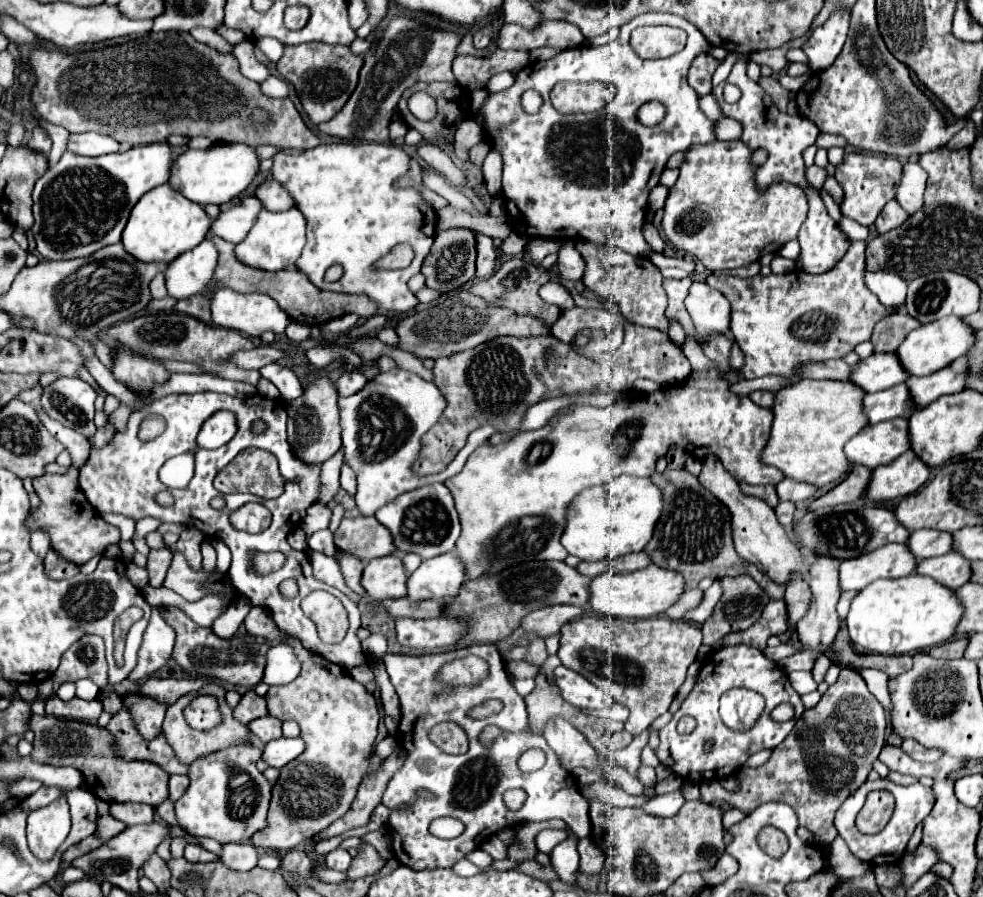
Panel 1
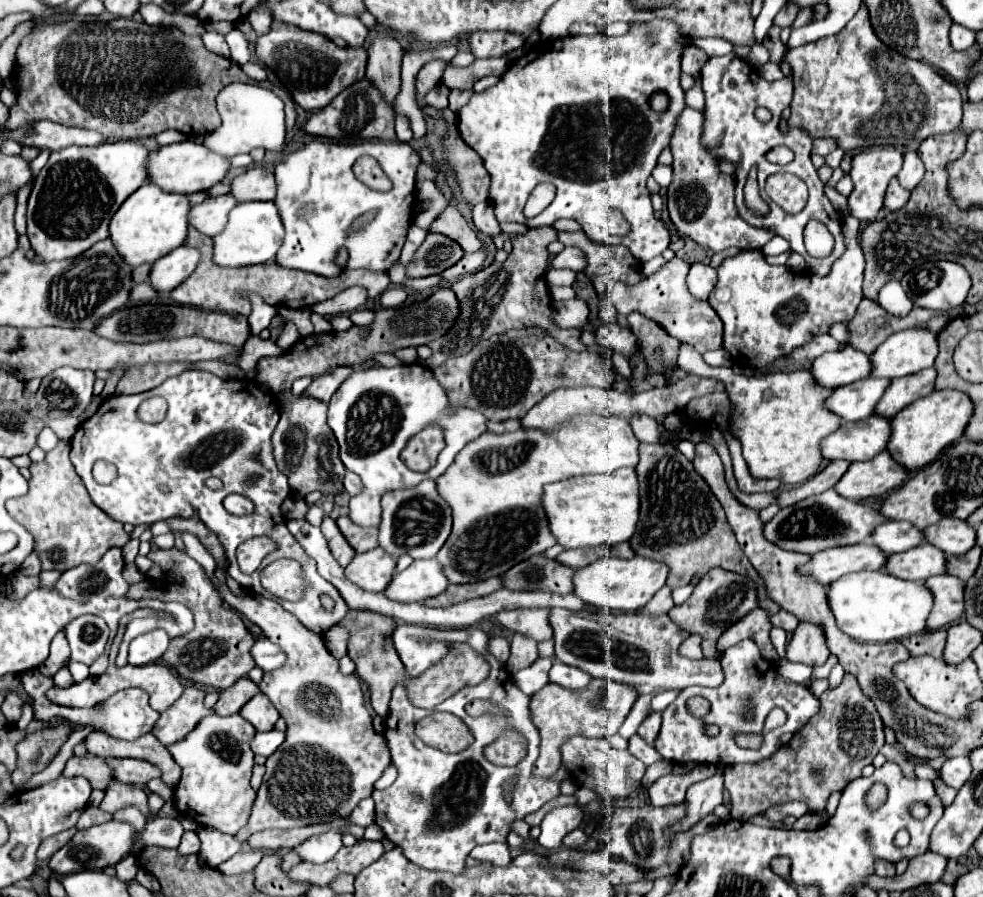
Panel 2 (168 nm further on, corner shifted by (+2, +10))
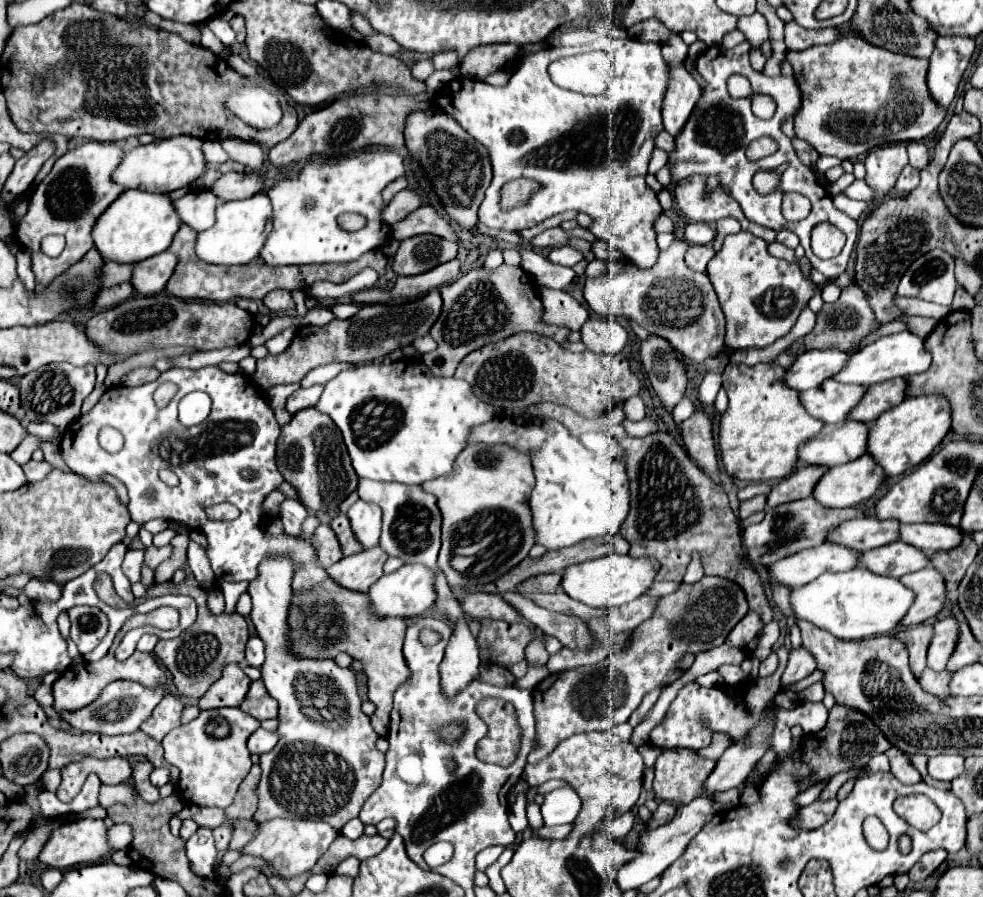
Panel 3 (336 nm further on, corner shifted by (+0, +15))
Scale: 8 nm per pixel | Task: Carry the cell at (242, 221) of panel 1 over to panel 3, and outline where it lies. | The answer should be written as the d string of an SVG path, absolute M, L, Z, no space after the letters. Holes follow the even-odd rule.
M198 190L190 192L184 198L176 200L176 212L180 212L180 218L184 224L194 228L196 232L212 228L216 222L216 206L220 198L210 190Z

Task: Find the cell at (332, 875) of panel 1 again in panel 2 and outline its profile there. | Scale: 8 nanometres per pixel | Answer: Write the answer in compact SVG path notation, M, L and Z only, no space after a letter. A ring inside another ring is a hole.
M280 849L276 851L275 854L282 857L282 870L285 873L288 873L291 867L293 867L294 865L297 865L302 862L302 860L295 853L291 853L291 851L288 850Z

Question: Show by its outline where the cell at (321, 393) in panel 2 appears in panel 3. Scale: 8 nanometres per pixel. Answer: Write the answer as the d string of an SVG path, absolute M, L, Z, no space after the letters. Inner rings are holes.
M314 384L310 388L298 388L286 402L286 408L290 414L304 410L308 406L316 406L316 402L320 400L320 394L324 390L324 384Z

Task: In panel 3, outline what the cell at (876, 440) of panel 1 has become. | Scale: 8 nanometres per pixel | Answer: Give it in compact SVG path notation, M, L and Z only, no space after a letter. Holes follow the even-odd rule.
M836 422L826 424L820 434L800 446L800 462L820 464L826 468L852 462L868 450L870 426L864 422Z

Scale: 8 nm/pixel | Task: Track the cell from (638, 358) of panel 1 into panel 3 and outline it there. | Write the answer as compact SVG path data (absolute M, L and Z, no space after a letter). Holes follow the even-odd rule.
M612 318L588 320L582 326L582 342L592 352L618 354L622 350L622 340L626 340L626 330Z

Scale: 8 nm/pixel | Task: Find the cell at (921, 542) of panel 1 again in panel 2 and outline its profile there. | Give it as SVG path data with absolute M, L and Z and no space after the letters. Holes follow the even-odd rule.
M886 521L872 533L872 543L878 545L886 555L912 549L922 543L922 531L906 521Z

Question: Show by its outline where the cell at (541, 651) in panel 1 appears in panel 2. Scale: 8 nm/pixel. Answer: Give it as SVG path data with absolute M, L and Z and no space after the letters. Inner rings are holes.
M514 635L512 639L512 649L510 649L510 659L506 661L506 669L510 673L516 673L528 665L532 665L538 659L536 643L530 641L524 635Z

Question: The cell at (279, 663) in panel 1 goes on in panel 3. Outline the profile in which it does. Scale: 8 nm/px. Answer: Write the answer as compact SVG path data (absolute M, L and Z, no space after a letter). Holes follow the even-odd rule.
M252 636L246 644L246 662L254 668L260 668L264 664L264 642L258 636Z

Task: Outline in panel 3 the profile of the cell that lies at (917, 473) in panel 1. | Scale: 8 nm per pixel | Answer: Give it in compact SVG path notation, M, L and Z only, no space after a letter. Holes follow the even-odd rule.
M864 454L848 464L828 468L812 496L828 508L856 506L858 502L868 500L882 486L884 476L884 468L880 468L872 456Z

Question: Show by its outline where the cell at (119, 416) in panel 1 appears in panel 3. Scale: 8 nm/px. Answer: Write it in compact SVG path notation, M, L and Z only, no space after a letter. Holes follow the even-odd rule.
M136 368L132 372L128 372L126 376L122 376L122 384L124 386L140 386L146 382L154 382L160 376L160 372L156 368Z

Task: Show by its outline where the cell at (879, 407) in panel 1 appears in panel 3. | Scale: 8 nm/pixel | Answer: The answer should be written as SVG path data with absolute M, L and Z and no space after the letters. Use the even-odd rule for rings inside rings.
M826 380L820 388L800 392L800 402L808 414L824 422L842 422L864 398L864 386L842 384L836 380Z

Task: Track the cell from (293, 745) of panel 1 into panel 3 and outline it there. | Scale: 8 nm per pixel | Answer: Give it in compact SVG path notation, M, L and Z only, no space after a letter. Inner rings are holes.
M258 728L250 738L248 738L248 750L252 754L264 754L264 752L270 752L278 742L278 734L276 732L270 732L270 730L264 730L264 728Z

